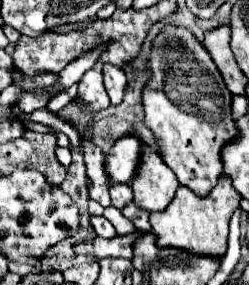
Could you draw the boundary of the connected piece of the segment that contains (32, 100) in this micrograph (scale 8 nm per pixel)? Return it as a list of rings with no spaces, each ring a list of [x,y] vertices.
[[[44,89],[44,91],[40,91],[40,93],[32,93],[32,91],[26,91],[26,93],[22,93],[22,95],[18,98],[18,105],[20,105],[20,109],[24,111],[24,113],[30,113],[30,111],[34,111],[34,109],[38,109],[38,107],[44,107],[46,103],[48,103],[48,91]]]

